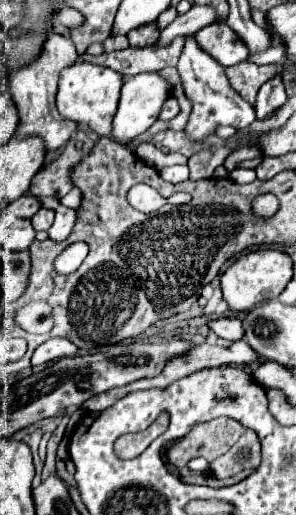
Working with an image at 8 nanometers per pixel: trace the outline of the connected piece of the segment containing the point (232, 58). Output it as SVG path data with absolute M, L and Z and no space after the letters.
M225 21L201 29L199 33L195 33L195 39L201 45L201 49L205 49L223 67L237 65L239 61L245 61L249 57L247 45L243 45L243 41L235 37L233 29Z

